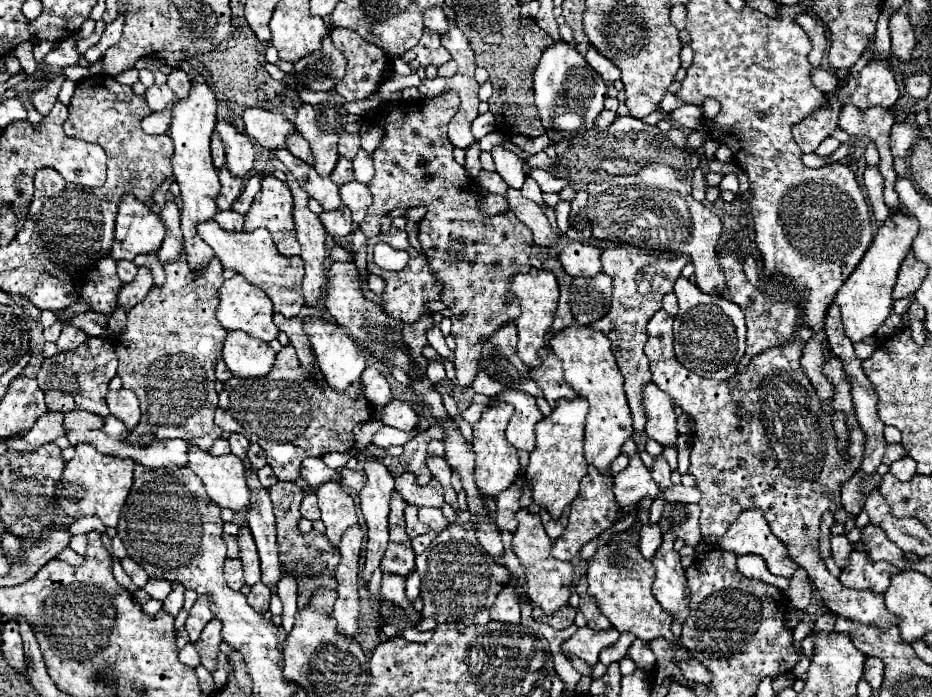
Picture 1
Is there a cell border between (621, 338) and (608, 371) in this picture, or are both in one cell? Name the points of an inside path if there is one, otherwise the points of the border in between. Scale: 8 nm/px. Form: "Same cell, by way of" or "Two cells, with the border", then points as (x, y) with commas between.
Two cells, with the border (588, 326), (593, 331), (601, 332), (610, 339), (612, 352), (624, 379), (623, 389), (632, 413), (635, 431)

